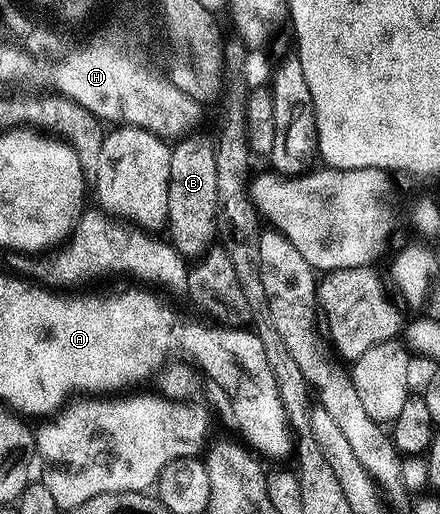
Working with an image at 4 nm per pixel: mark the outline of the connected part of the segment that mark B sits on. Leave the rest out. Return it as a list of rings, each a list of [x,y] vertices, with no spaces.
[[[201,130],[193,131],[191,134],[177,139],[172,148],[170,158],[170,178],[168,179],[168,222],[167,231],[172,231],[170,235],[171,243],[176,245],[181,256],[185,258],[196,258],[213,247],[217,239],[217,209],[218,209],[218,185],[217,185],[217,165],[216,157],[217,141],[207,136]]]

